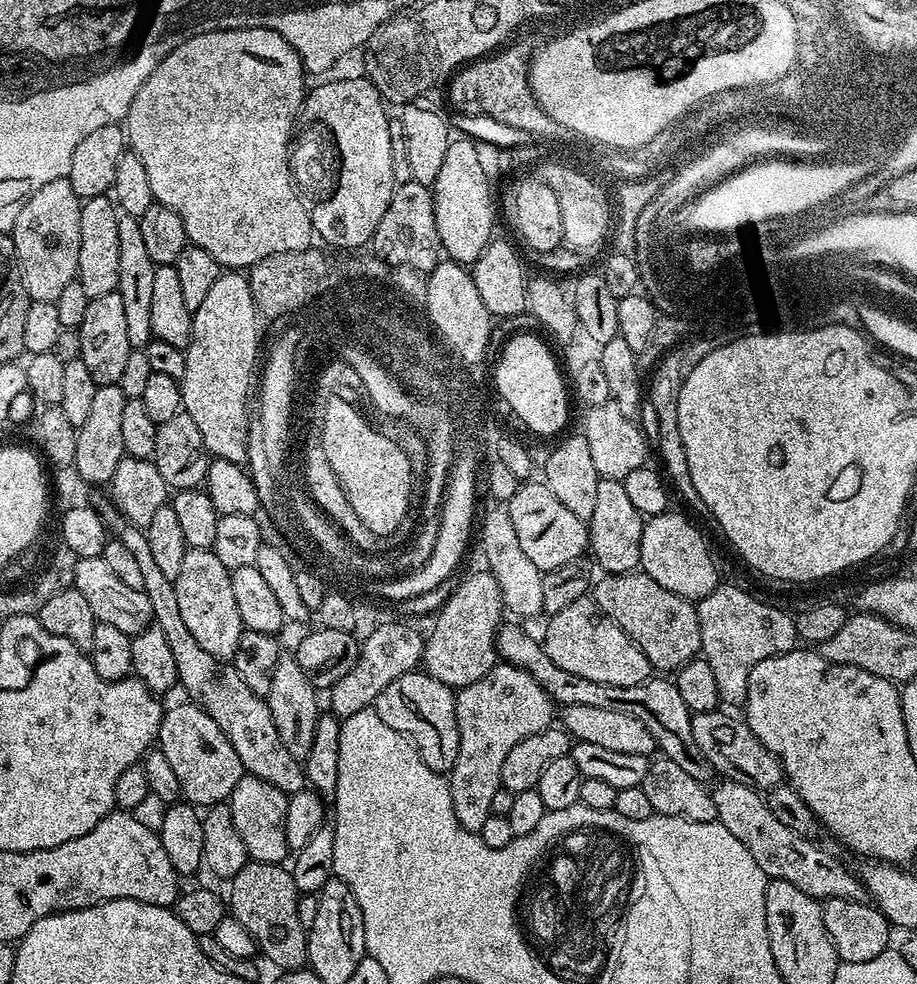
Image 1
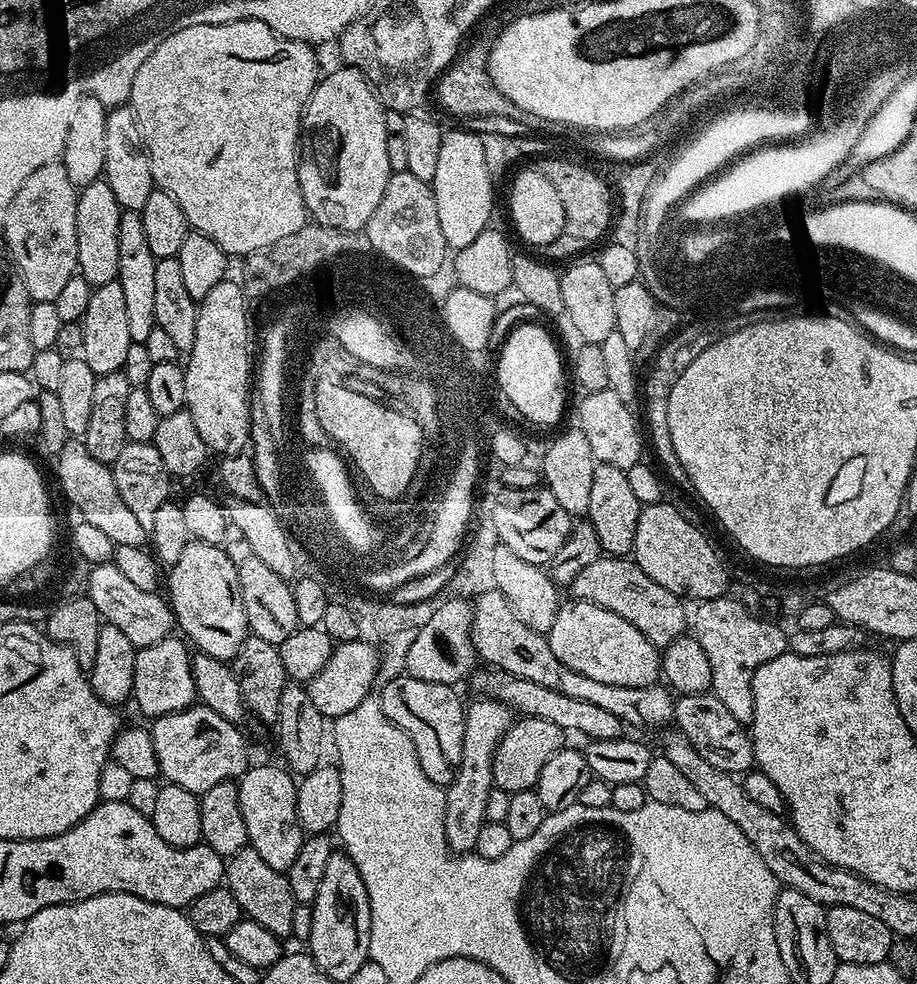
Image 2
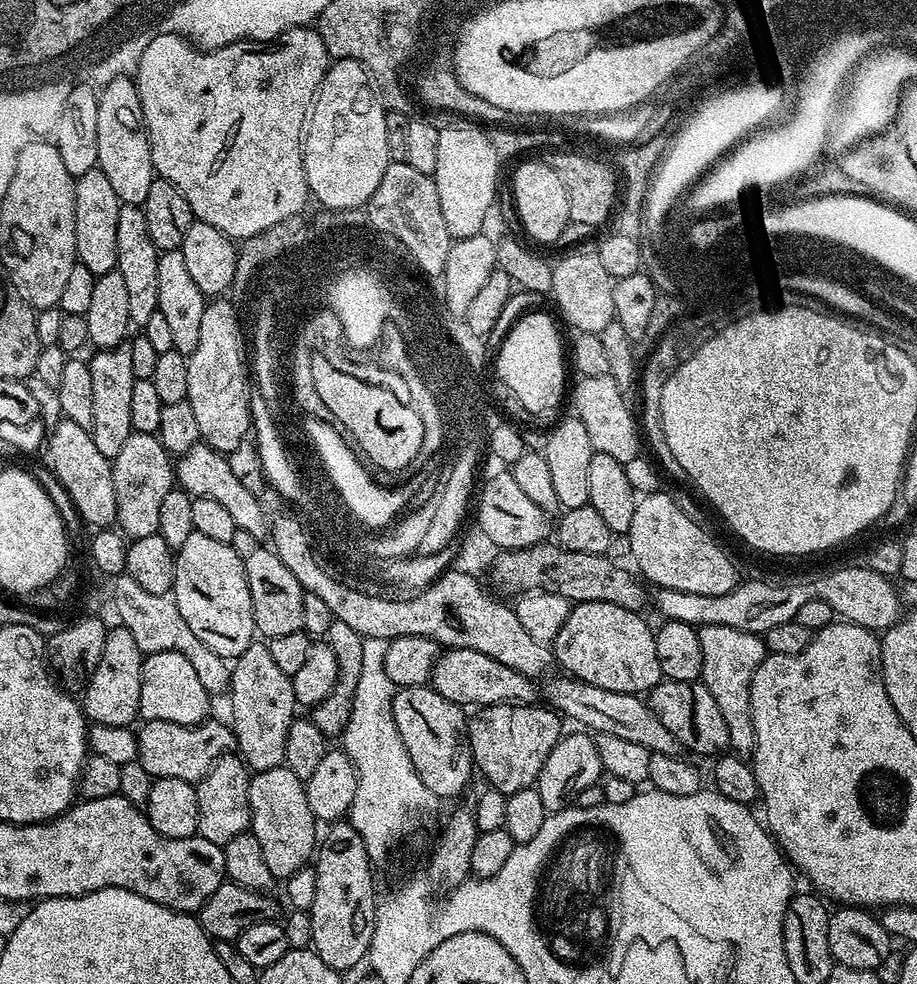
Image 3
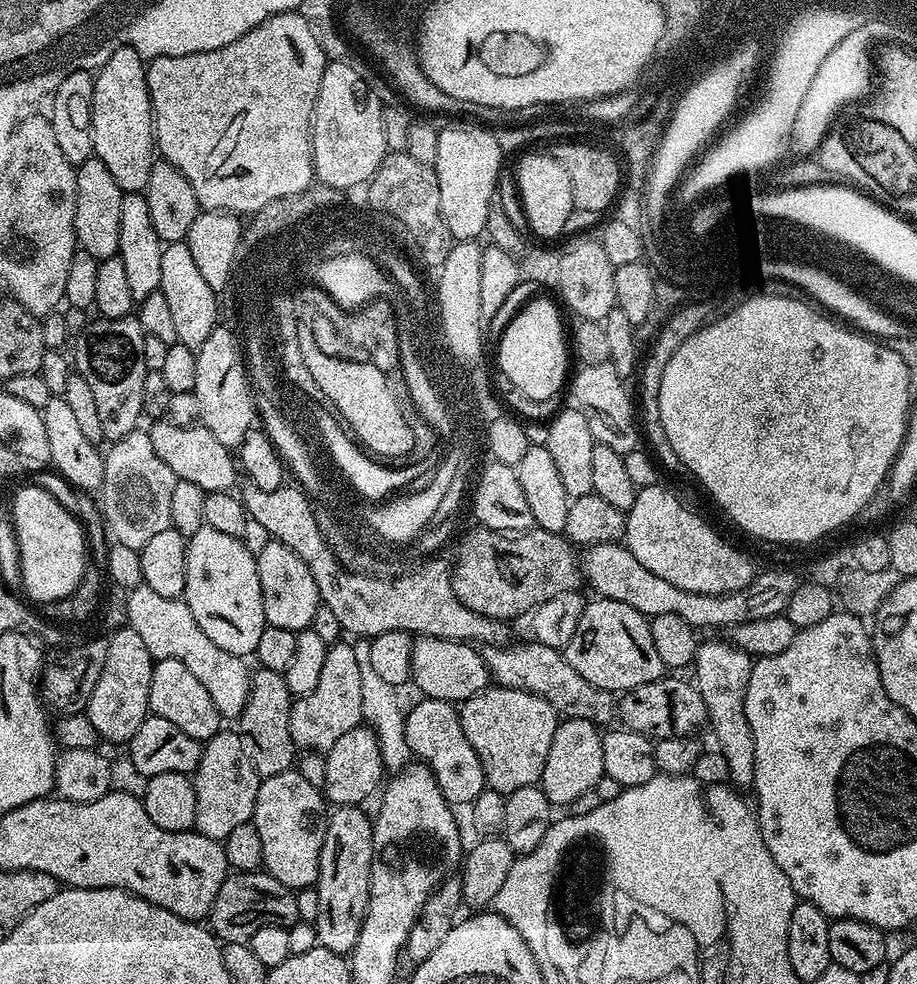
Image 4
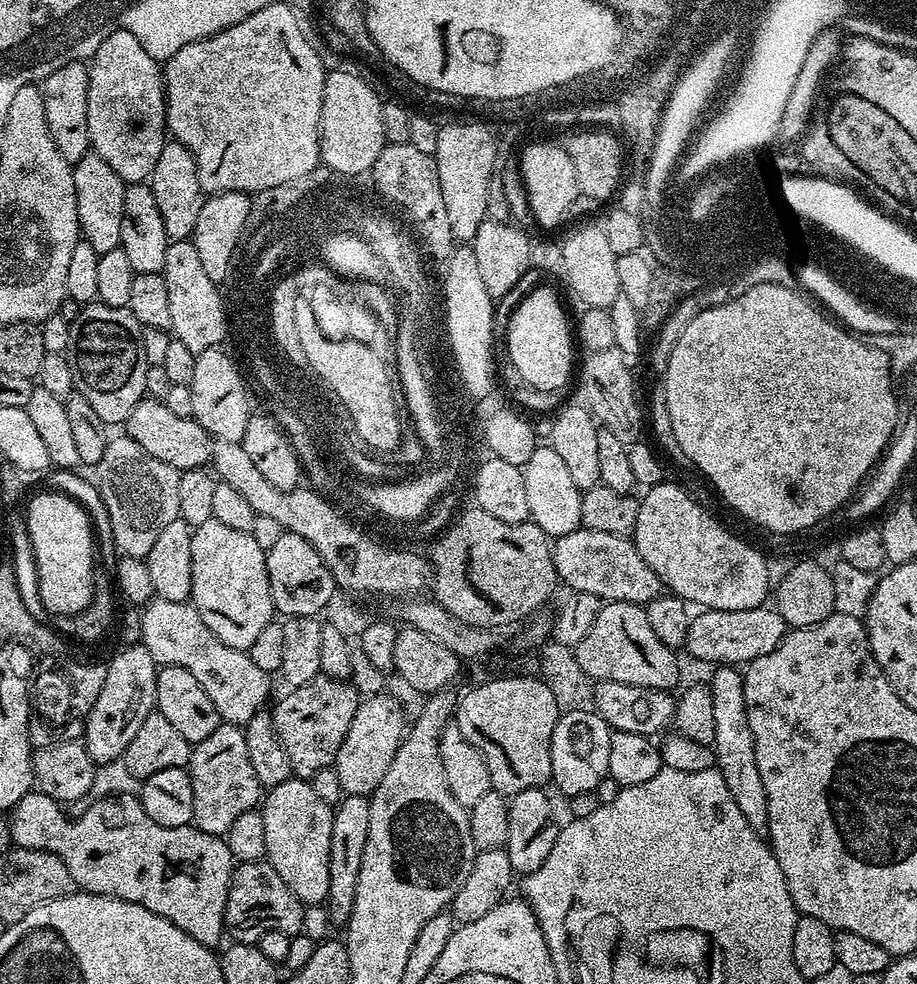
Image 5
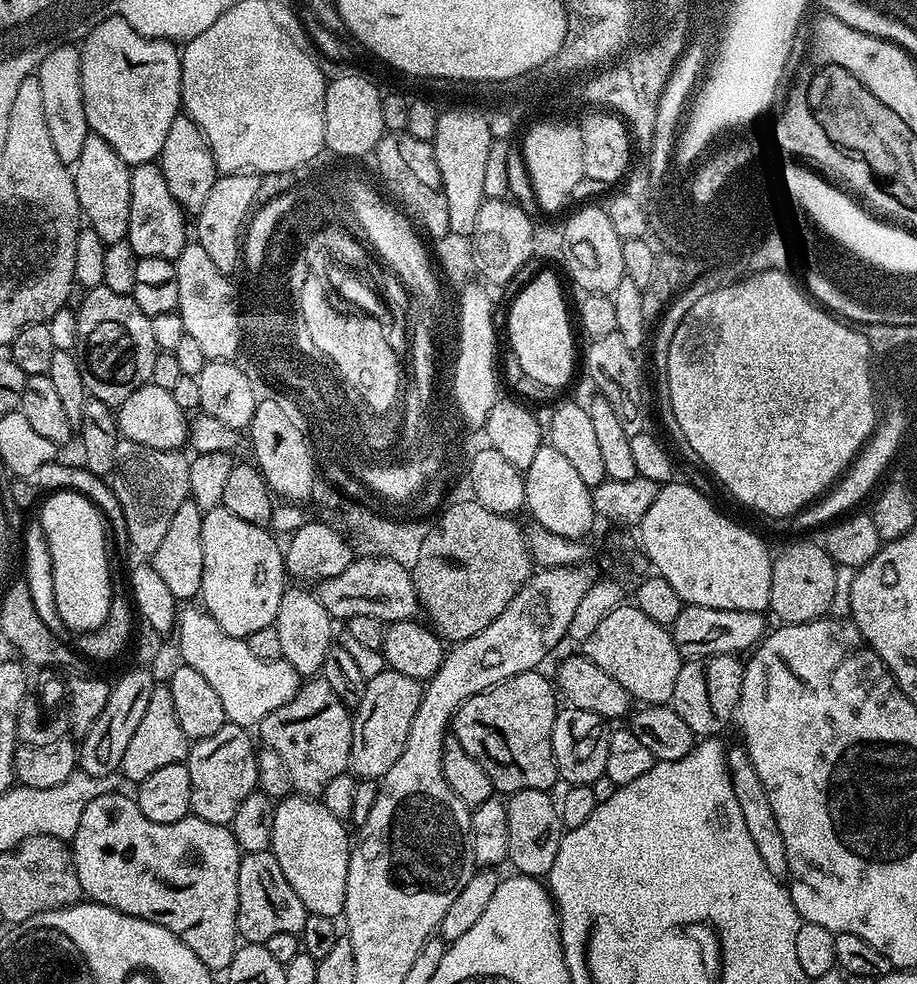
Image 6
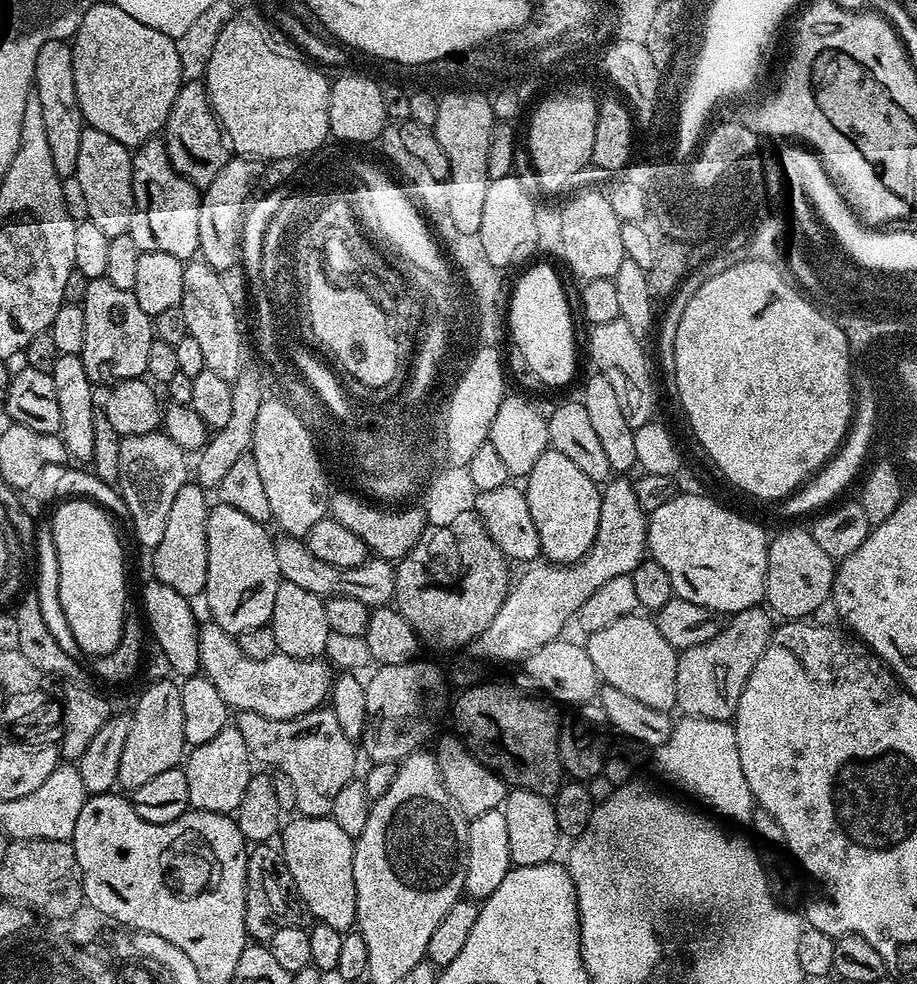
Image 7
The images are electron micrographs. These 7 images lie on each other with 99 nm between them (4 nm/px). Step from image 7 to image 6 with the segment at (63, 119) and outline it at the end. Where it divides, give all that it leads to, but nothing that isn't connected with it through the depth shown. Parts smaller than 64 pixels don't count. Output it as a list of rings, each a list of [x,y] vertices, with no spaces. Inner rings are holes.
[[[64,45],[52,49],[42,58],[40,67],[34,74],[42,85],[42,110],[46,113],[46,130],[50,130],[50,143],[54,145],[58,158],[62,158],[64,164],[74,166],[78,162],[78,154],[82,154],[82,145],[90,134],[80,77],[80,48]]]

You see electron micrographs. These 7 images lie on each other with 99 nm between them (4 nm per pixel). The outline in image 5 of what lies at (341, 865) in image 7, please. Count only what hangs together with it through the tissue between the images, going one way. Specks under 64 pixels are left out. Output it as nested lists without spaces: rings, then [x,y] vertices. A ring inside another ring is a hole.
[[[293,778],[267,789],[262,800],[266,822],[265,857],[278,870],[282,882],[304,903],[324,904],[330,890],[330,844],[333,805],[314,794],[311,783]]]

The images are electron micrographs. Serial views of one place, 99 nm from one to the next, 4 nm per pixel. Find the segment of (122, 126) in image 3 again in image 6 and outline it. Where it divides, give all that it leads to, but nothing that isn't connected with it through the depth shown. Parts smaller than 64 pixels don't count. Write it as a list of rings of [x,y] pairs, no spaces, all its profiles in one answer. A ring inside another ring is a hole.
[[[111,16],[93,28],[80,48],[80,77],[86,122],[130,166],[151,164],[166,142],[170,122],[181,115],[181,49],[171,40],[151,40],[121,16]]]

